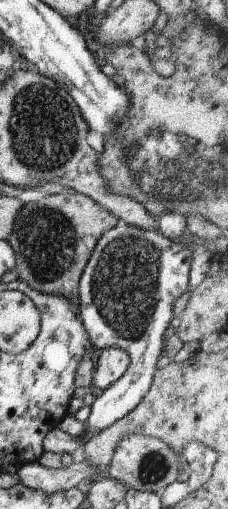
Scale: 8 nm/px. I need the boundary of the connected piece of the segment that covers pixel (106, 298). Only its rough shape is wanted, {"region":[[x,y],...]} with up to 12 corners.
{"region":[[124,221],[79,280],[95,355],[130,365],[97,392],[84,441],[154,385],[191,247]]}

